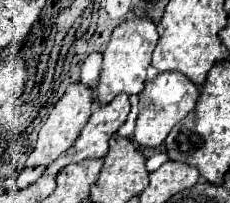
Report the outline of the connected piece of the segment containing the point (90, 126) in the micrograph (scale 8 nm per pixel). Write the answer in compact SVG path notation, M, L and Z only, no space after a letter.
M127 93L117 95L107 105L99 105L93 111L89 123L83 127L77 141L63 155L59 155L59 159L55 163L51 163L47 171L51 175L57 175L69 163L105 157L109 151L109 139L125 123L129 109L131 109L131 105L129 105Z

